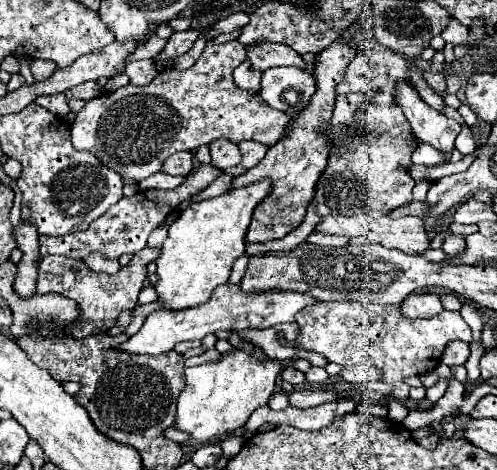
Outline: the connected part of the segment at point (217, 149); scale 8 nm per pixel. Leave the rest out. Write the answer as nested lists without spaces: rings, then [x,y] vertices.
[[[218,138],[216,142],[212,142],[210,154],[212,154],[212,164],[218,166],[220,170],[226,170],[230,166],[238,166],[242,160],[238,144],[226,142],[226,138]]]

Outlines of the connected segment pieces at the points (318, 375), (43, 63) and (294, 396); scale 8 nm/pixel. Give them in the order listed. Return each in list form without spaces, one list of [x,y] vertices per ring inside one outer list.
[[[310,368],[308,372],[306,372],[306,380],[310,382],[310,384],[324,384],[326,380],[328,380],[328,372],[324,370],[324,368]]]
[[[34,60],[32,62],[32,76],[36,81],[44,81],[54,74],[56,64],[52,60]]]
[[[298,390],[288,394],[288,400],[290,400],[290,406],[306,410],[306,408],[314,408],[314,406],[340,398],[340,394],[336,394],[336,392],[330,392],[330,394],[326,394],[326,392],[328,390]]]

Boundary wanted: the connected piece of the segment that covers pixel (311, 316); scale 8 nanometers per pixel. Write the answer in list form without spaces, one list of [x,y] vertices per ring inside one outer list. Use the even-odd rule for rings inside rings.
[[[318,302],[316,306],[308,306],[298,312],[296,324],[300,326],[300,336],[298,336],[298,342],[294,344],[298,350],[318,352],[324,358],[341,365],[342,368],[357,366],[359,362],[364,362],[364,360],[374,362],[384,372],[384,382],[394,386],[392,396],[398,400],[408,398],[410,388],[404,384],[404,378],[406,376],[422,376],[422,374],[434,370],[434,366],[438,366],[442,360],[442,352],[444,352],[446,344],[450,344],[454,340],[472,342],[470,326],[462,320],[460,312],[448,312],[448,310],[440,312],[434,318],[410,320],[410,318],[402,316],[400,306],[380,306],[380,304],[362,304],[362,302]]]

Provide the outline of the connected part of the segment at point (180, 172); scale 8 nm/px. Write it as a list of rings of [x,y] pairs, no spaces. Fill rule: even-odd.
[[[176,152],[162,164],[164,174],[170,176],[186,176],[192,170],[192,154],[190,152]]]

